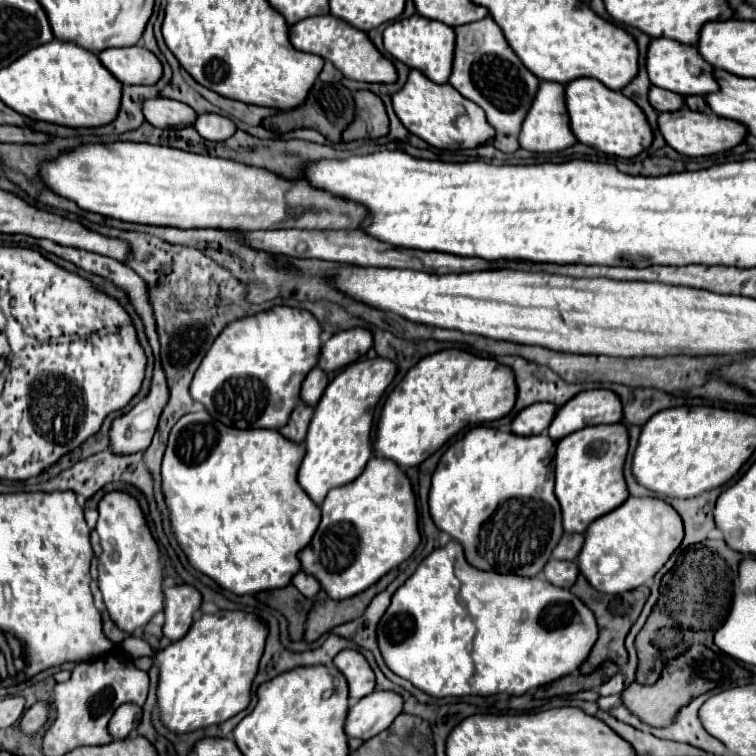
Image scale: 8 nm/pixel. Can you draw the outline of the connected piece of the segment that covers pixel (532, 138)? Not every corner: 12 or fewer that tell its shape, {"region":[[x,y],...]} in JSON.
{"region":[[541,82],[519,144],[559,152],[577,138],[569,128],[565,86]]}

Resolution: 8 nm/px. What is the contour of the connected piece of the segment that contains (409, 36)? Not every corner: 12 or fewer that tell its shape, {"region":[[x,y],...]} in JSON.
{"region":[[413,14],[383,32],[393,58],[445,84],[455,30]]}

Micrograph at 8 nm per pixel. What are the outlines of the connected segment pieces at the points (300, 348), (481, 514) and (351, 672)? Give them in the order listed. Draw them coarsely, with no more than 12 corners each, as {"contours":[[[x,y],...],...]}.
{"contours":[[[301,308],[235,320],[191,396],[235,428],[287,424],[317,366]],[[471,428],[429,512],[475,568],[537,576],[563,536],[555,442]],[[357,650],[333,664],[349,680],[351,704],[375,690],[375,674]]]}

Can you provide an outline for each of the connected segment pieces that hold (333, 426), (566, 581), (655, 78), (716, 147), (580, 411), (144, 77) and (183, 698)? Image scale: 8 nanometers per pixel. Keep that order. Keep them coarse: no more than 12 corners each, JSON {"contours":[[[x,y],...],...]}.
{"contours":[[[389,358],[349,364],[327,386],[299,484],[315,504],[371,458]],[[549,560],[545,578],[571,588],[579,576],[577,562]],[[651,40],[655,86],[691,96],[719,90],[697,46]],[[687,106],[659,114],[665,142],[711,156],[747,136],[741,122]],[[585,390],[557,410],[557,442],[585,426],[623,420],[611,390]],[[145,46],[109,48],[99,60],[121,84],[153,86],[163,76]],[[203,614],[155,654],[163,724],[245,710],[269,630]]]}

